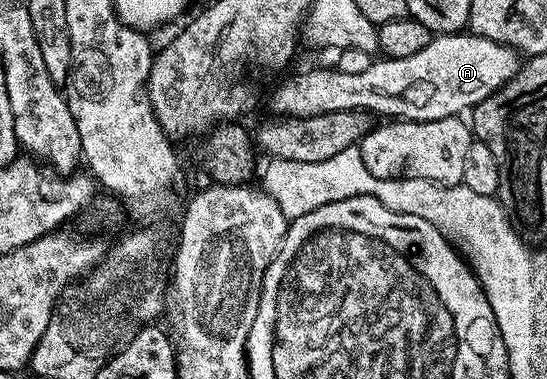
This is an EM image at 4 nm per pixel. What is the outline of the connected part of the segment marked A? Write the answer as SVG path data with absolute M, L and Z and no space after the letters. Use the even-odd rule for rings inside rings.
M467 30L435 34L425 50L417 50L409 58L372 59L369 70L361 70L361 74L345 74L337 66L299 72L276 86L271 108L279 118L366 110L383 116L379 118L440 120L474 108L513 79L520 67L520 53L508 44L498 44Z

